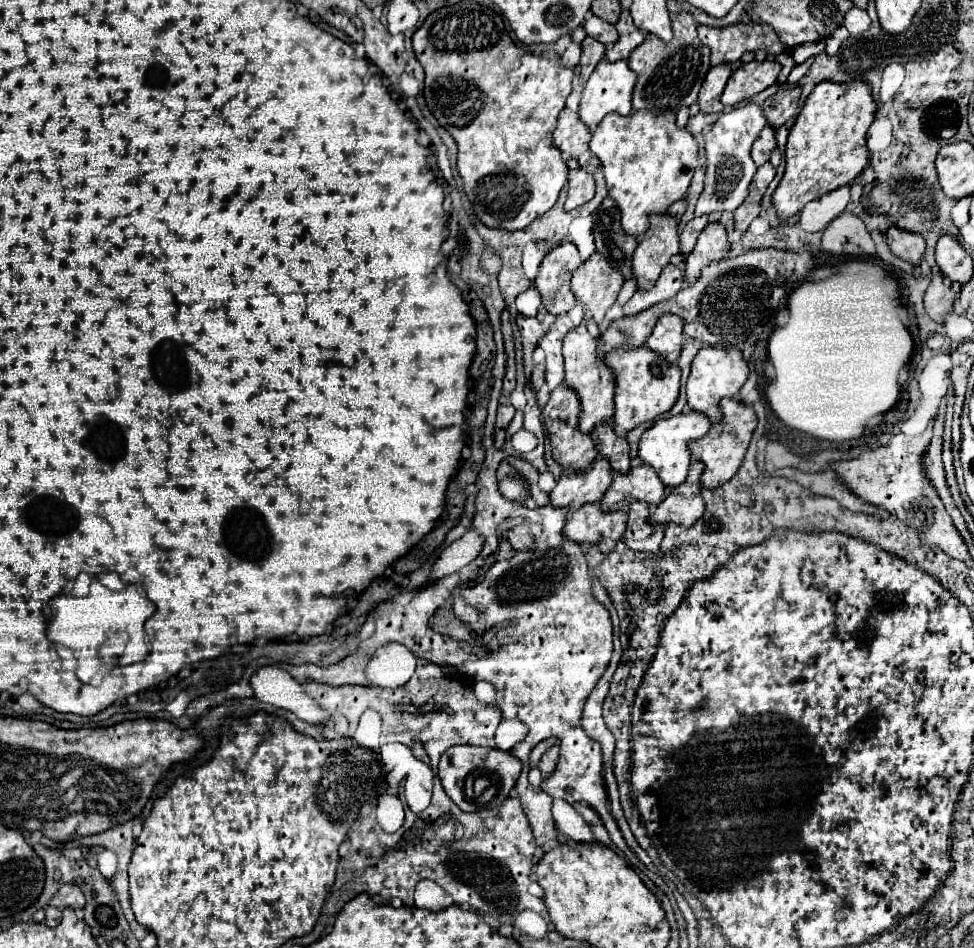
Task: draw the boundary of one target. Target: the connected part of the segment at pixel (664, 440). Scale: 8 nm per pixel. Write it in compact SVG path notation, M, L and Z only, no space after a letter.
M687 412L687 414L677 414L677 416L669 416L669 418L659 418L651 428L647 428L641 436L639 442L639 458L653 466L655 472L659 474L659 478L663 480L665 486L677 486L687 478L687 470L691 464L691 454L689 454L689 442L695 438L701 438L703 434L707 434L707 430L711 428L711 422L705 414L699 412Z

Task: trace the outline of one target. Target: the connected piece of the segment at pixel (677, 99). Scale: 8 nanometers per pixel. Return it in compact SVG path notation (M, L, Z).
M689 12L673 16L673 38L663 42L655 34L647 34L643 44L629 56L629 68L637 72L639 80L633 90L633 108L651 110L657 114L679 112L683 106L691 106L697 100L701 82L711 68L711 50L697 36L697 22Z

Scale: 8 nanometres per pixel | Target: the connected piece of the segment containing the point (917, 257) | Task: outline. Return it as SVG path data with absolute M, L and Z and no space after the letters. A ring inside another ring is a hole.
M891 226L885 232L885 238L887 238L887 244L889 244L889 248L891 248L891 252L895 256L899 256L899 258L903 258L903 260L907 260L911 264L919 264L923 260L925 240L923 240L921 234Z

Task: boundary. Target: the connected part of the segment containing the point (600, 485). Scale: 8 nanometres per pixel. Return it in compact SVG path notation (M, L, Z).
M597 456L587 470L563 470L557 486L551 492L551 506L577 510L585 502L601 502L603 494L611 486L611 466L609 460Z

